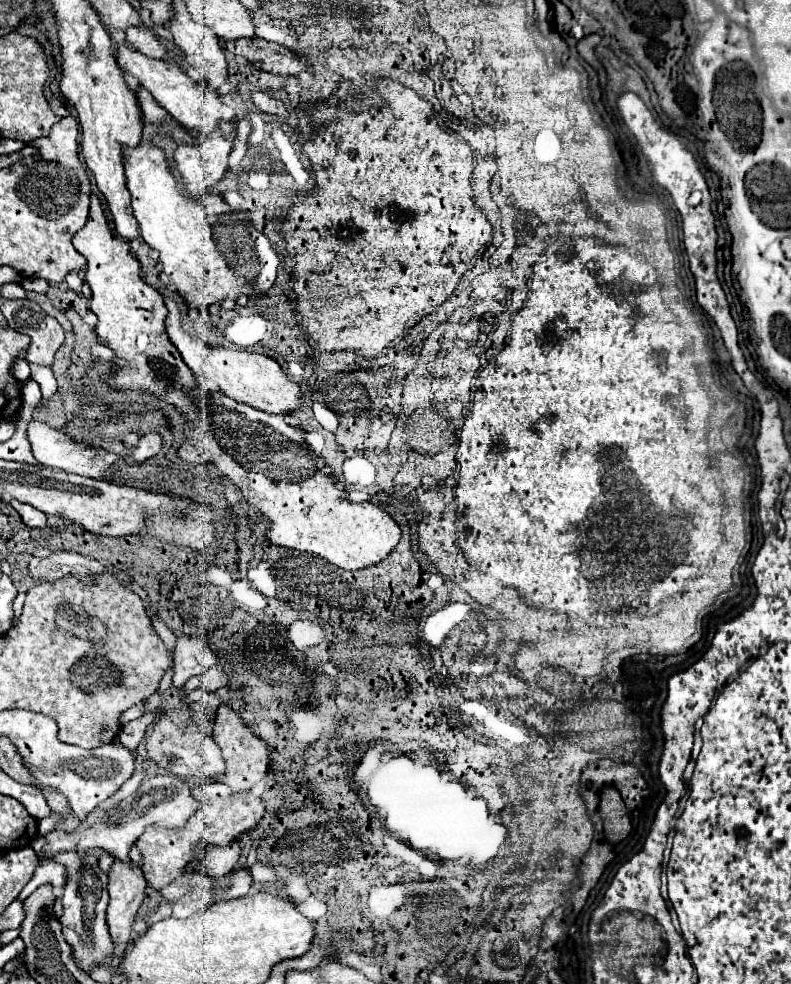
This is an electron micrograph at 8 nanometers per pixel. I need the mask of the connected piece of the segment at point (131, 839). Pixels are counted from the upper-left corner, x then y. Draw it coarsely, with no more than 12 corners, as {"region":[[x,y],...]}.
{"region":[[148,775],[106,813],[46,833],[38,863],[60,851],[128,859],[148,825],[182,827],[198,803],[174,775]]}

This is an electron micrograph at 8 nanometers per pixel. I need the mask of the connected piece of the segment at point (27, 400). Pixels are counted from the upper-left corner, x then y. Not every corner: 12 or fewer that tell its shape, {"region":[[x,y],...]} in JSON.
{"region":[[28,379],[22,387],[24,405],[30,411],[42,401],[40,385]]}

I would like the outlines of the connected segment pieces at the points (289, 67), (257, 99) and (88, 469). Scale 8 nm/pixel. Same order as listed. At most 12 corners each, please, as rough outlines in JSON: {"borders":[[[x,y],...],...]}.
{"borders":[[[266,39],[220,41],[224,51],[258,63],[262,71],[296,75],[286,47]],[[254,93],[252,101],[266,113],[286,117],[286,105],[266,93]],[[40,421],[28,439],[36,461],[108,479],[118,455],[74,443]]]}

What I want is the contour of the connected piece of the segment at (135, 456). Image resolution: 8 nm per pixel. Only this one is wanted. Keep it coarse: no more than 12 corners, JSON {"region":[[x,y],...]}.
{"region":[[146,433],[130,449],[124,467],[154,457],[162,447],[156,433]]}

